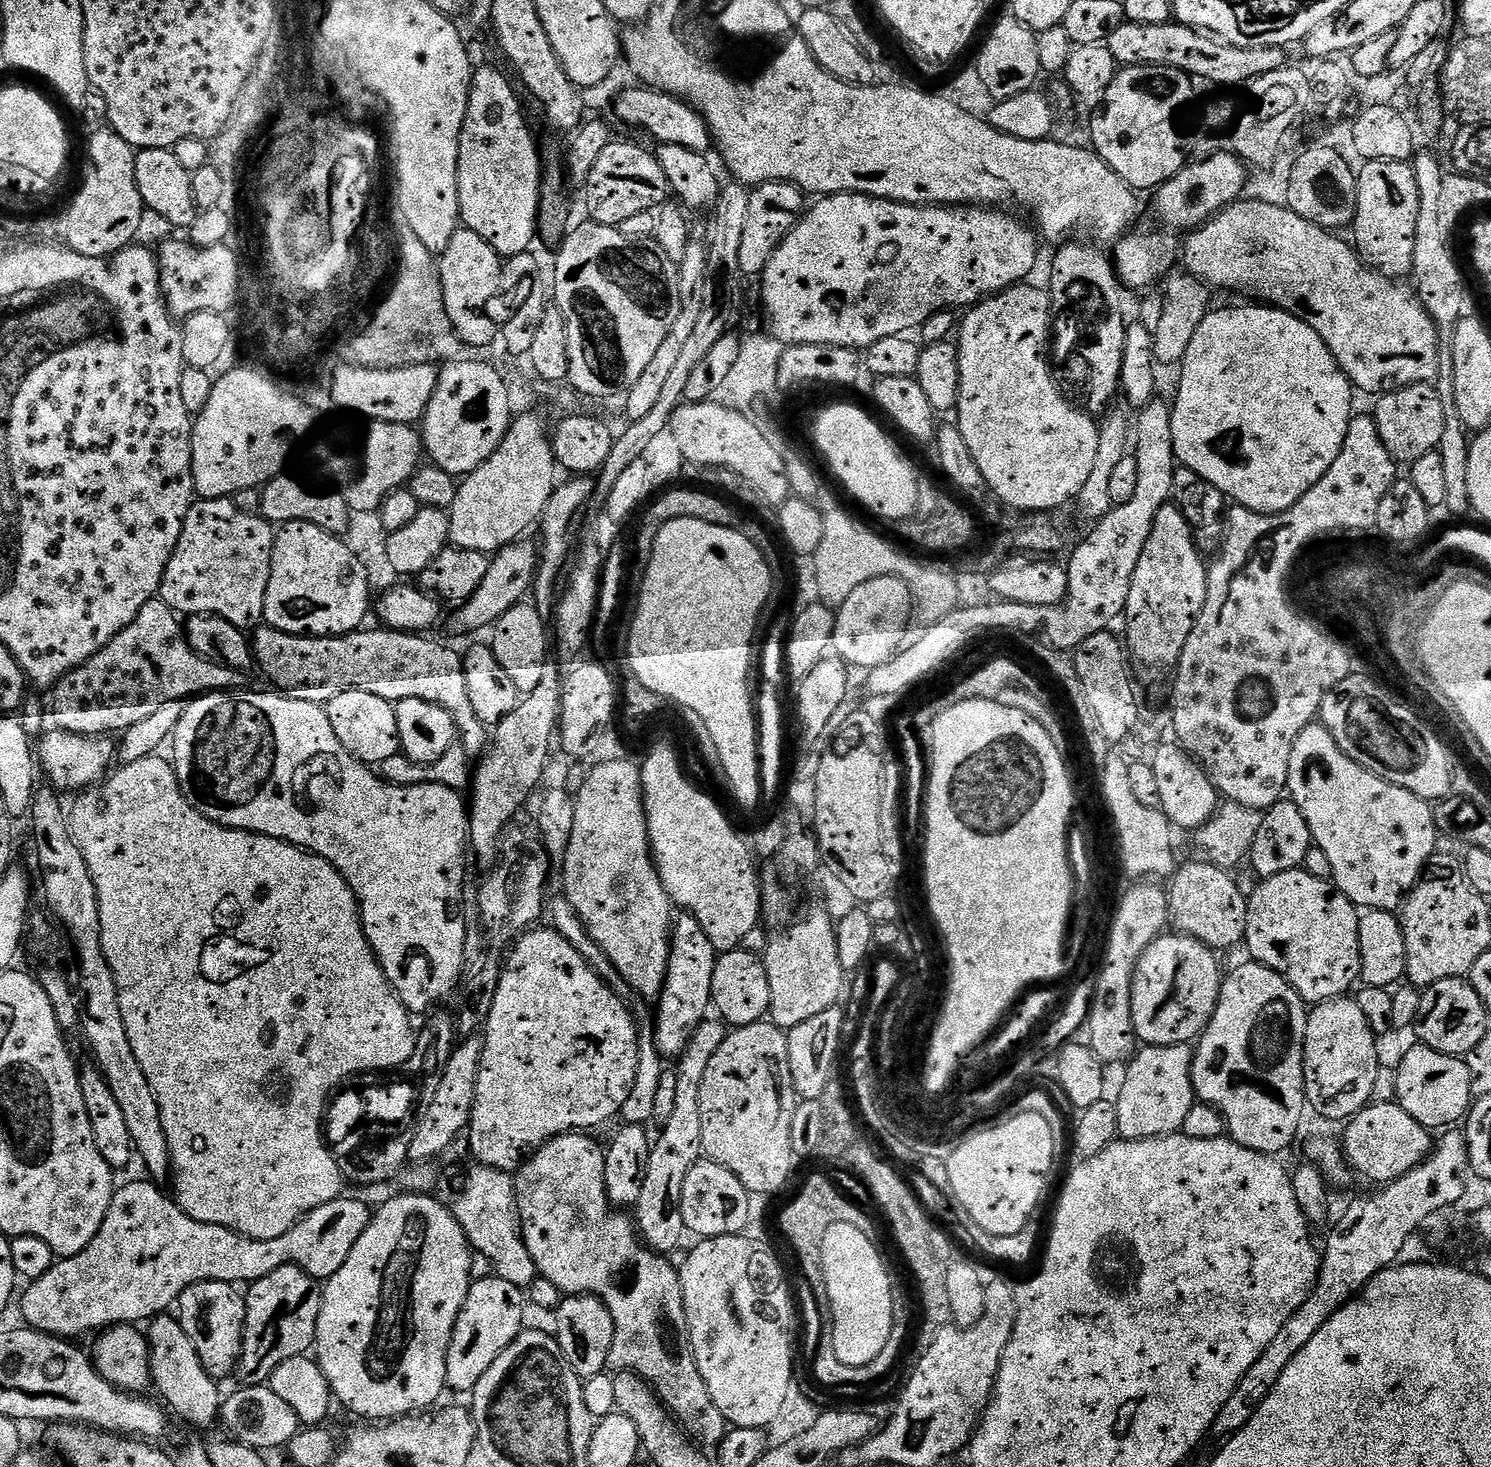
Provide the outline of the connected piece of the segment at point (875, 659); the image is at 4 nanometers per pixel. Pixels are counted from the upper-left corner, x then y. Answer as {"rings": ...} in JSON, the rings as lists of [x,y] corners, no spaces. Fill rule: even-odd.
{"rings":[[[883,576],[862,582],[836,612],[836,629],[832,635],[835,655],[853,669],[871,670],[890,662],[905,643],[912,608],[914,612],[914,593],[906,581],[896,576]]]}

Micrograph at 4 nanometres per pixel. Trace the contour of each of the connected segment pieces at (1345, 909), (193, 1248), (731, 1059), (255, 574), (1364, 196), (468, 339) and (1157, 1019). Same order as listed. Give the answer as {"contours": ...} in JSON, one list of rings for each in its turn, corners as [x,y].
{"contours":[[[[1303,867],[1286,870],[1282,874],[1274,874],[1273,876],[1261,879],[1259,883],[1260,885],[1258,885],[1253,892],[1250,892],[1248,896],[1248,913],[1246,914],[1244,938],[1246,941],[1246,949],[1248,948],[1249,954],[1252,955],[1249,957],[1257,964],[1265,964],[1268,968],[1272,968],[1304,999],[1304,1003],[1309,1006],[1325,1004],[1327,1000],[1335,1000],[1343,997],[1345,994],[1351,993],[1353,991],[1352,983],[1357,983],[1357,981],[1360,980],[1360,942],[1358,940],[1358,930],[1360,929],[1361,913],[1358,911],[1356,905],[1351,904],[1349,900],[1340,893],[1339,888],[1322,878],[1314,878],[1314,874],[1305,872]]],[[[151,1179],[132,1180],[115,1189],[112,1193],[110,1210],[102,1218],[102,1230],[94,1234],[90,1246],[73,1256],[57,1259],[56,1264],[42,1278],[31,1281],[20,1300],[20,1312],[24,1315],[23,1323],[40,1332],[48,1332],[61,1338],[76,1338],[87,1332],[99,1333],[111,1328],[113,1324],[135,1325],[136,1320],[151,1321],[167,1313],[168,1308],[177,1303],[180,1295],[198,1282],[213,1280],[237,1286],[250,1286],[255,1280],[274,1274],[286,1264],[296,1264],[306,1274],[321,1282],[327,1282],[331,1276],[350,1258],[354,1242],[362,1238],[366,1226],[370,1226],[374,1212],[360,1200],[351,1200],[347,1194],[326,1202],[310,1210],[294,1227],[286,1230],[282,1238],[255,1240],[235,1232],[233,1228],[198,1222],[180,1209],[171,1195],[168,1196]]],[[[771,1022],[732,1028],[702,1077],[703,1155],[726,1166],[757,1197],[782,1191],[792,1176],[790,1126],[797,1103],[785,1029]]],[[[197,499],[186,514],[178,546],[164,571],[160,583],[159,599],[170,606],[177,614],[209,612],[234,622],[234,626],[252,630],[263,621],[266,586],[270,582],[272,547],[276,541],[273,525],[255,512],[244,512],[232,503],[231,499]]],[[[1370,160],[1358,172],[1356,182],[1356,240],[1360,259],[1383,276],[1404,278],[1413,271],[1415,231],[1419,218],[1419,190],[1415,170],[1402,160]]],[[[461,226],[454,238],[450,238],[450,246],[446,246],[438,263],[442,294],[446,298],[446,314],[450,314],[454,330],[469,349],[490,347],[498,340],[498,327],[487,318],[484,307],[500,292],[502,258],[492,249],[490,242],[486,242],[486,238],[478,238],[474,230]]],[[[1165,934],[1159,936],[1142,954],[1132,979],[1132,1013],[1137,1041],[1141,1045],[1157,1048],[1174,1046],[1195,1041],[1216,1009],[1220,997],[1222,971],[1216,961],[1217,953],[1207,948],[1201,940],[1183,934]]]]}

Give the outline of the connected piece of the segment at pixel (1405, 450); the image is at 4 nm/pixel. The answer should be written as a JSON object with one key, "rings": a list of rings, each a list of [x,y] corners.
{"rings":[[[1431,383],[1411,384],[1387,392],[1385,396],[1379,397],[1375,404],[1374,419],[1378,434],[1382,434],[1382,442],[1397,465],[1411,466],[1418,458],[1439,449],[1446,428],[1446,417],[1442,410],[1442,401]]]}

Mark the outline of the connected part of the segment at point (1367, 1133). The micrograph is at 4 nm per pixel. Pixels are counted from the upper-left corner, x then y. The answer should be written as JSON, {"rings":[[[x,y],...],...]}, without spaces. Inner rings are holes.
{"rings":[[[1395,1101],[1369,1104],[1345,1125],[1342,1147],[1349,1165],[1374,1184],[1383,1186],[1404,1177],[1414,1166],[1421,1164],[1434,1147],[1431,1131],[1422,1125]]]}

